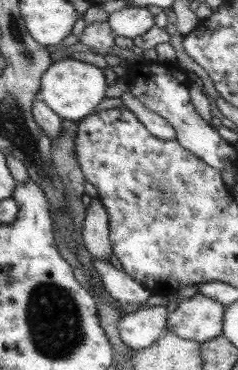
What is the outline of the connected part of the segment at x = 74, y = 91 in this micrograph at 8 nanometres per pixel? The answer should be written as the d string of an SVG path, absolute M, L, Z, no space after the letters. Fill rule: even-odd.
M60 59L42 73L39 80L39 96L54 114L61 119L79 122L92 113L92 109L102 98L106 88L104 75L95 65L76 59Z

